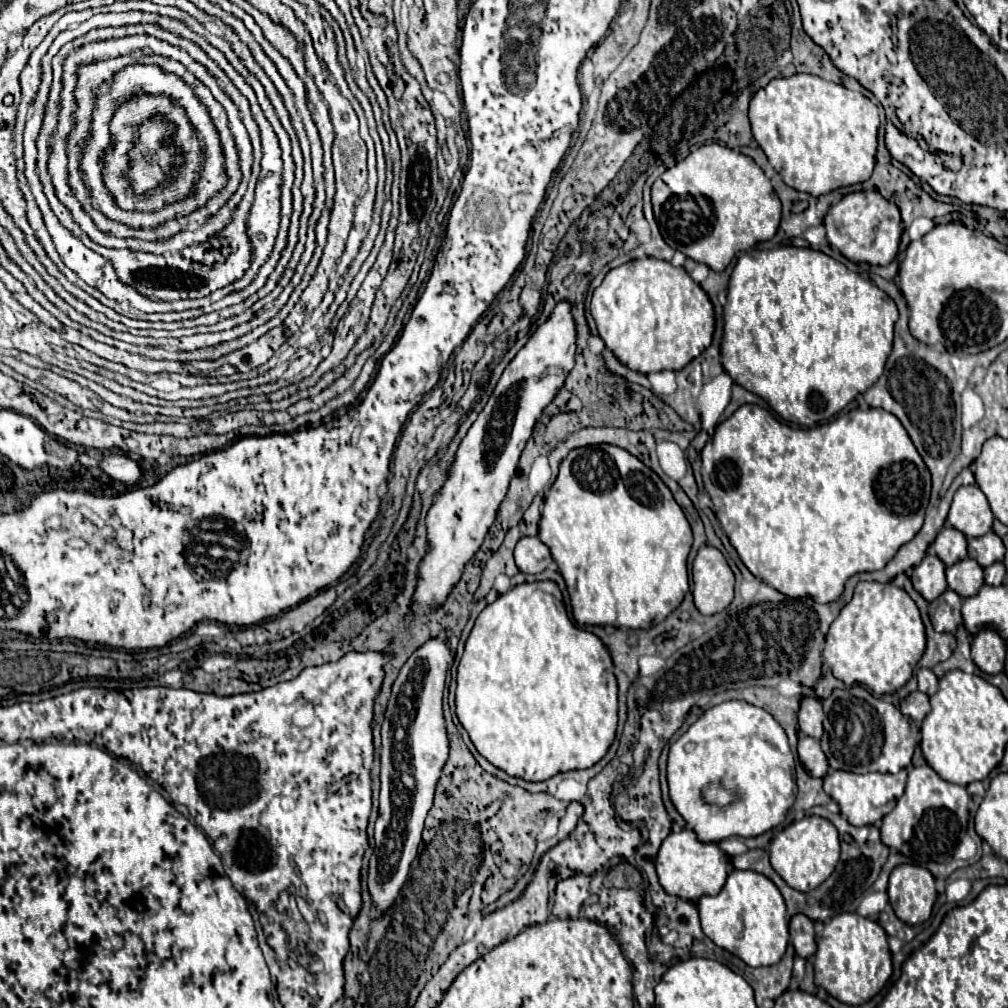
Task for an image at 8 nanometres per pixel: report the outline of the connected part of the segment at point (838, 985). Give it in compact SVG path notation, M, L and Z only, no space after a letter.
M851 912L837 914L817 936L815 984L823 986L839 1002L851 1006L861 1006L863 1002L869 1002L885 986L891 972L893 966L887 946L887 934L877 922L869 918Z

